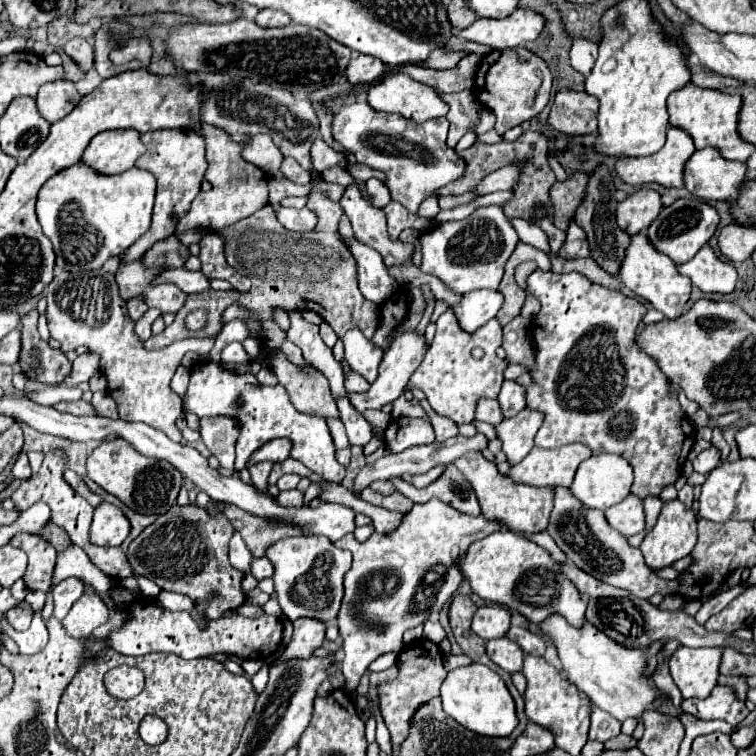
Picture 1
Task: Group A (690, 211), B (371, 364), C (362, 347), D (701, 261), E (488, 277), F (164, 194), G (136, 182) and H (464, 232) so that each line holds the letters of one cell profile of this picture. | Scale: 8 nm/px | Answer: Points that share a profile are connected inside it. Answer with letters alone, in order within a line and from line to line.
A
B C
D
E H
F
G

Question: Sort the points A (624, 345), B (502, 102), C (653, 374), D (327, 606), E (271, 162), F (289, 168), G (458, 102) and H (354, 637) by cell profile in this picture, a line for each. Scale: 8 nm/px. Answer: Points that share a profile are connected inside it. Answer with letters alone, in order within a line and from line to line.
A C
B
D
E
F
G
H

